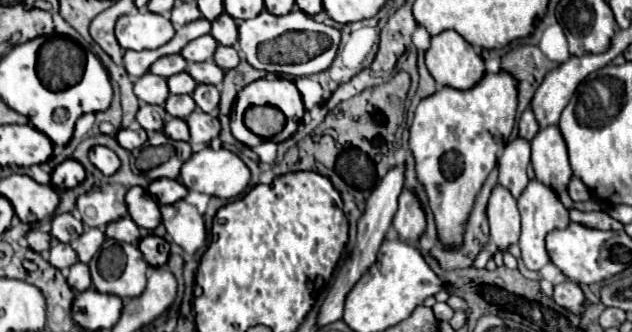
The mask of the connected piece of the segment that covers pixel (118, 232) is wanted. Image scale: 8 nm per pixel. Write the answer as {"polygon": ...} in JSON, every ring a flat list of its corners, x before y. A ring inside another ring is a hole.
{"polygon":[[126,215,126,217,120,217,116,221,112,221,108,227,106,227,106,237,110,239,116,239,116,241,126,241,126,243,138,243,142,233,140,233,140,227]]}

